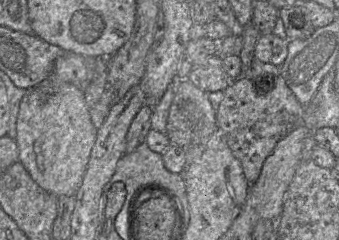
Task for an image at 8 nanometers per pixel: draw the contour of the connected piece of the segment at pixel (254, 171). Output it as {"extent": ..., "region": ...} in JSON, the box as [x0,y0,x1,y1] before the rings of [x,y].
{"extent":[216,75,305,185],"region":[[[242,75],[224,91],[224,98],[216,111],[218,129],[241,161],[250,185],[258,179],[265,160],[277,143],[303,125],[305,106],[297,100],[281,76],[276,76],[274,80],[275,86],[271,91],[258,94],[254,89],[254,81]]]}

